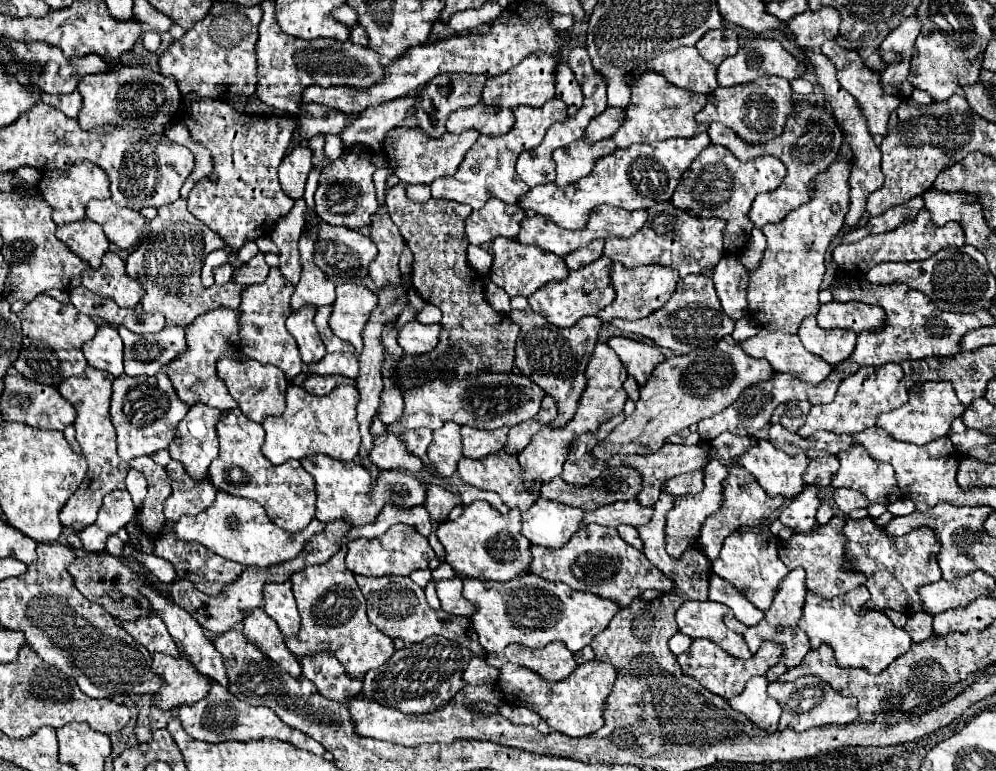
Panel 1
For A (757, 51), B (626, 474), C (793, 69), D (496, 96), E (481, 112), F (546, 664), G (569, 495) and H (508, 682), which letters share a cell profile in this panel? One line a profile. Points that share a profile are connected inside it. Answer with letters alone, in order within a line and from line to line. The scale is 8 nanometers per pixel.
A C
B G
D
E
F
H

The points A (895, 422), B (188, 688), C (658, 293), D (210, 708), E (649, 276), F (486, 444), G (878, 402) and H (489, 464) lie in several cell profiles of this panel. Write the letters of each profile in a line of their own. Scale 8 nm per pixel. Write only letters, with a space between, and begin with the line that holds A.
A
B
C E
D
F
G
H

